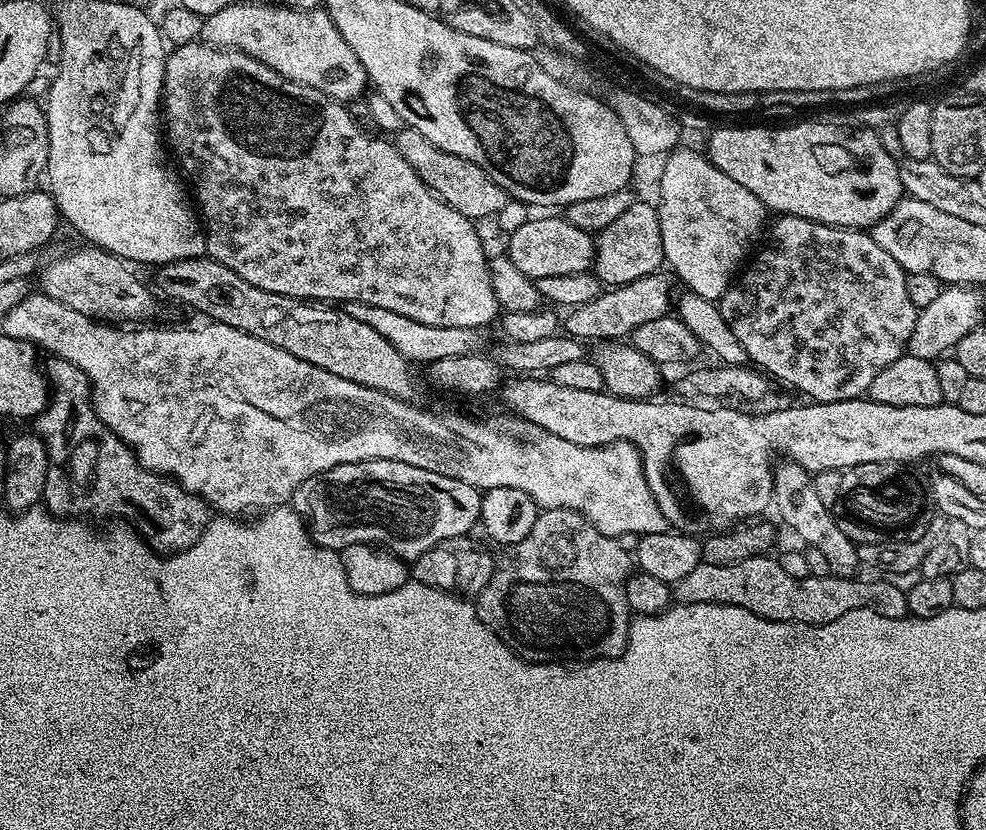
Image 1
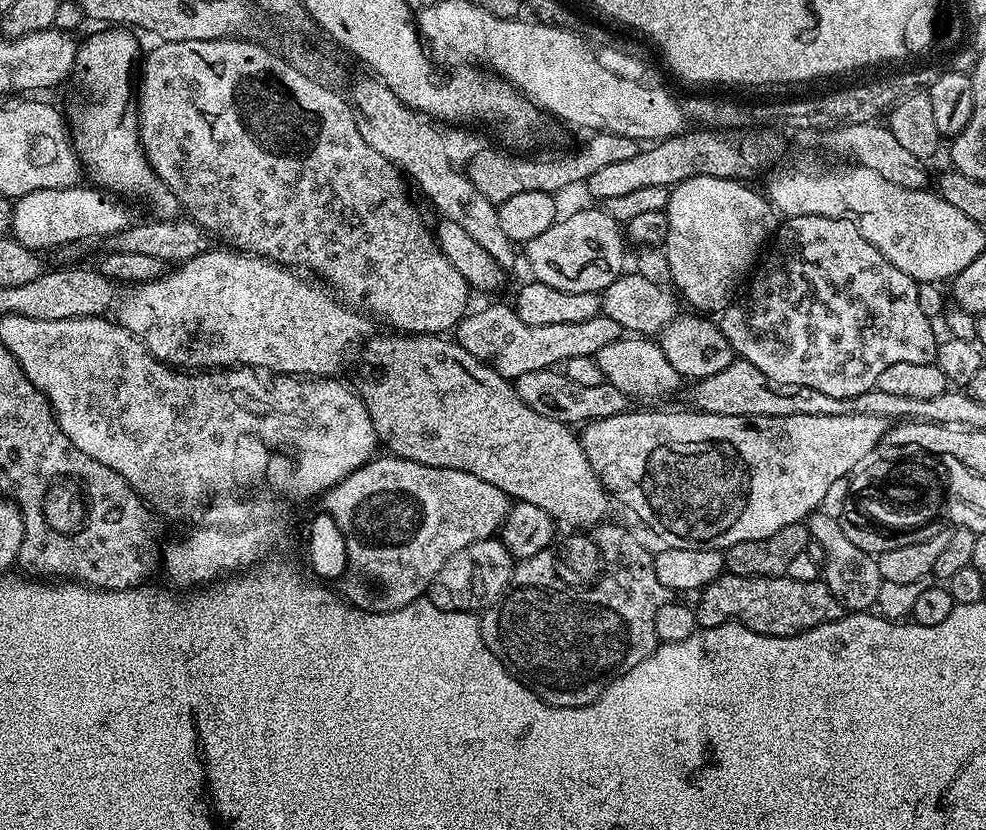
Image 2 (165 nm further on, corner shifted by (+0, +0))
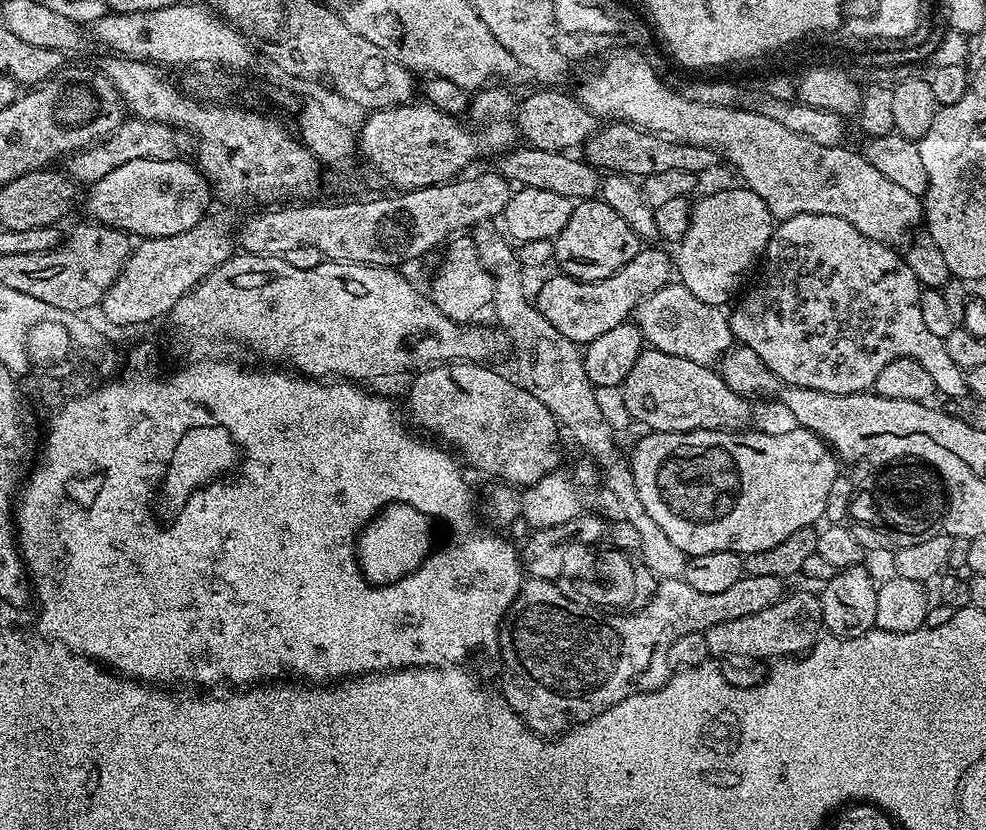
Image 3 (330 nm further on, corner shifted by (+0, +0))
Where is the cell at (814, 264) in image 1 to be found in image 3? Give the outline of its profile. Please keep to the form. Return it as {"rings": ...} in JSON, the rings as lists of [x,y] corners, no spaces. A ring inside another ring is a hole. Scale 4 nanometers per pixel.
{"rings":[[[798,214],[789,220],[779,221],[775,225],[772,237],[768,243],[768,250],[764,264],[764,277],[760,280],[760,285],[753,292],[745,291],[739,297],[740,305],[736,309],[731,309],[730,319],[732,322],[732,338],[736,344],[744,344],[762,362],[766,362],[768,369],[776,375],[783,384],[793,384],[799,388],[809,388],[810,390],[822,390],[830,394],[854,394],[855,392],[869,391],[878,378],[878,373],[884,369],[886,362],[894,362],[894,358],[914,358],[928,373],[930,378],[934,378],[934,386],[937,393],[944,396],[968,396],[968,387],[964,377],[965,369],[957,366],[950,359],[950,353],[946,350],[944,340],[938,338],[927,326],[922,318],[922,306],[920,305],[920,293],[922,285],[919,278],[910,270],[910,266],[905,262],[903,255],[895,247],[874,242],[874,238],[866,238],[862,230],[854,230],[846,218],[834,218],[830,214]]]}

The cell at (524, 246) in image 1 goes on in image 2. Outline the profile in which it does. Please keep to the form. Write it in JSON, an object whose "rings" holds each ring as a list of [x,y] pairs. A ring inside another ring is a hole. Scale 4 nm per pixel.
{"rings":[[[591,206],[570,218],[556,219],[548,230],[523,245],[522,256],[528,259],[533,280],[546,282],[554,290],[599,294],[625,271],[624,244],[626,236],[621,221],[610,218],[603,207]]]}

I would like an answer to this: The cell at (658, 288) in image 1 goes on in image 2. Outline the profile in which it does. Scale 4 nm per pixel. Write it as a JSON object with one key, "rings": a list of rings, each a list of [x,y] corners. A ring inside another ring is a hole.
{"rings":[[[488,304],[478,312],[469,311],[454,329],[454,339],[474,358],[493,366],[506,380],[515,382],[522,374],[563,366],[570,358],[586,358],[598,354],[602,346],[621,339],[622,330],[614,318],[606,315],[586,318],[586,322],[562,322],[551,326],[526,326],[518,318],[515,307]]]}

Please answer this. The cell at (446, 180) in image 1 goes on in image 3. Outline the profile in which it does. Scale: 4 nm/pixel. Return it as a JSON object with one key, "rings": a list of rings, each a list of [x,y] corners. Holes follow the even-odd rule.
{"rings":[[[608,122],[605,125],[605,128],[604,125],[597,127],[595,134],[582,145],[582,156],[596,169],[610,174],[643,178],[650,174],[662,174],[665,170],[686,170],[686,174],[699,177],[703,172],[710,171],[718,161],[718,154],[713,148],[667,140],[645,128],[635,128],[623,122]]]}

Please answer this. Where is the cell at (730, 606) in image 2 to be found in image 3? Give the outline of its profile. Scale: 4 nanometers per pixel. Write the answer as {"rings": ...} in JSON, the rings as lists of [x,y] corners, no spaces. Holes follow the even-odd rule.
{"rings":[[[789,591],[774,606],[766,606],[766,610],[758,610],[758,614],[746,614],[744,618],[734,618],[730,622],[718,622],[718,626],[710,626],[704,631],[709,657],[745,656],[748,660],[772,660],[777,658],[796,658],[816,645],[825,631],[822,618],[820,596],[812,592]]]}

